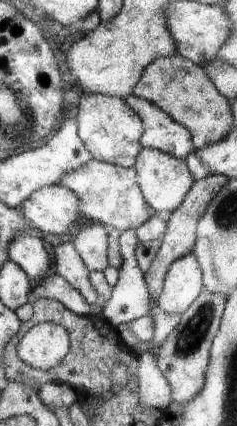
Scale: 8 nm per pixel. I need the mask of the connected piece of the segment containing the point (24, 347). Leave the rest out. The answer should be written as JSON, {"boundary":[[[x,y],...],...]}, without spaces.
{"boundary":[[[43,322],[35,325],[22,340],[18,347],[18,354],[23,361],[23,364],[29,368],[37,368],[48,371],[57,369],[64,364],[65,359],[71,353],[72,339],[69,330],[63,325],[53,322]]]}

